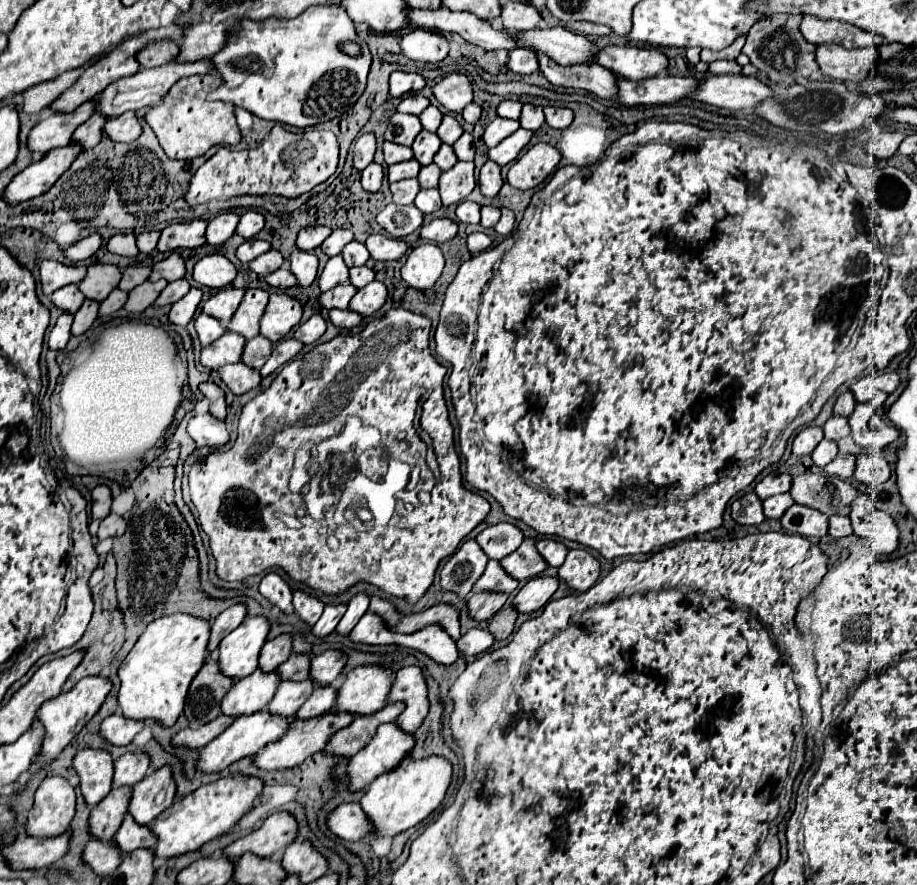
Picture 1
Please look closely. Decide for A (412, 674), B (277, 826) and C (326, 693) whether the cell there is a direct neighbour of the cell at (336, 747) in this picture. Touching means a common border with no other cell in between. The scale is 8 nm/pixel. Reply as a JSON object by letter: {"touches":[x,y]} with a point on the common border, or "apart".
{"A":{"touches":[403,707]},"B":"apart","C":"apart"}

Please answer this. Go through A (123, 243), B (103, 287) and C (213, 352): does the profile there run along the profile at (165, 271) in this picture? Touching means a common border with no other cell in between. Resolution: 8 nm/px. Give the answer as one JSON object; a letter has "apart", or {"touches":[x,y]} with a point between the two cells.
{"A":"apart","B":"apart","C":"apart"}

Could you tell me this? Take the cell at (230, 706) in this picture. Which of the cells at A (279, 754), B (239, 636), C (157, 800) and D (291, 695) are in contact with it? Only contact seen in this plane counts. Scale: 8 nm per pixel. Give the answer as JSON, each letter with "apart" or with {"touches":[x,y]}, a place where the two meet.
{"A":"apart","B":{"touches":[246,675]},"C":"apart","D":{"touches":[273,694]}}

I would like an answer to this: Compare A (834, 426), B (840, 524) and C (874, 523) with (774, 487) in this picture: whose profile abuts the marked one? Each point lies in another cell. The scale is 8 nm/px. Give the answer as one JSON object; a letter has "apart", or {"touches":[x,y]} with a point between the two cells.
{"A":"apart","B":"apart","C":"apart"}

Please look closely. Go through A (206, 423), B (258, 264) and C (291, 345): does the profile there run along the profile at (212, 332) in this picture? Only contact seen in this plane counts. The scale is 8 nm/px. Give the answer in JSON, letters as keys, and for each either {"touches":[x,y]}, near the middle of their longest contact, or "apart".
{"A":"apart","B":"apart","C":"apart"}

